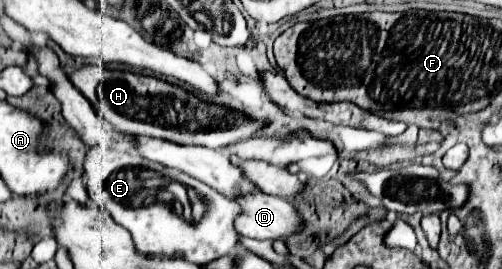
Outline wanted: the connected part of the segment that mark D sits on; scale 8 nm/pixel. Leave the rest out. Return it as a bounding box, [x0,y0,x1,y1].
[235,191,303,243]

